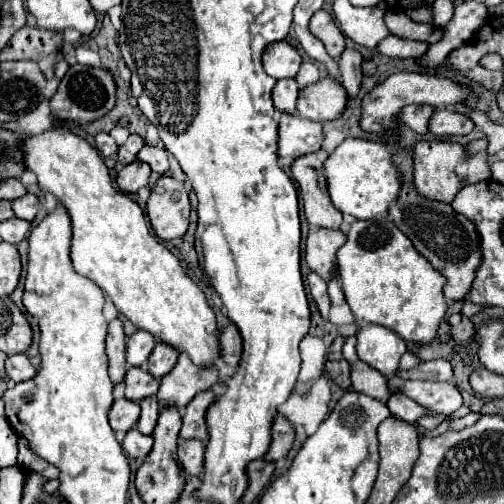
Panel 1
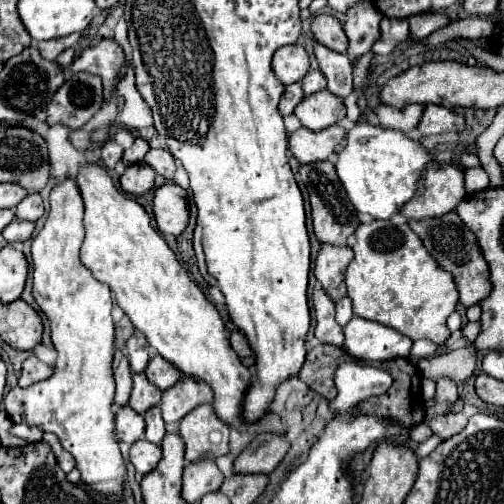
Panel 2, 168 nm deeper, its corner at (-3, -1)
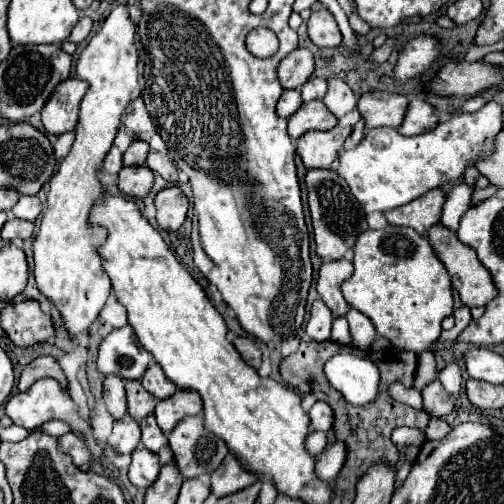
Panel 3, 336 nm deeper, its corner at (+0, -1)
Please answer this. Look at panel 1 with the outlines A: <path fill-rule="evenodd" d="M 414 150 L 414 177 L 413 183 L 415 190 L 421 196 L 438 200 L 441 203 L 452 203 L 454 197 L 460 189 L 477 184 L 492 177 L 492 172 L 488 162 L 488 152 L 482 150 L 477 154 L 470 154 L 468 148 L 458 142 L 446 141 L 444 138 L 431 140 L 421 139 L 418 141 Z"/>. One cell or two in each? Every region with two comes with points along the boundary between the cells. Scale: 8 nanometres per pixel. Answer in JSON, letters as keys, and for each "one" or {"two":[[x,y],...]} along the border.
{"A":"one"}

